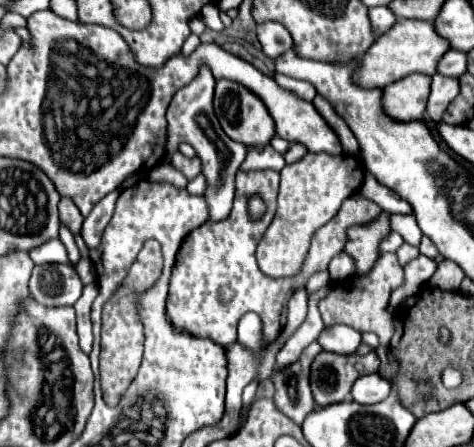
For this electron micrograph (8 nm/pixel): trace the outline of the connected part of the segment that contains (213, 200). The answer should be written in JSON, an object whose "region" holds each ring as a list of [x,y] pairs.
{"region":[[[201,72],[189,86],[181,88],[169,108],[167,108],[167,158],[165,162],[169,162],[169,156],[177,150],[177,144],[187,142],[195,148],[197,157],[202,163],[202,173],[207,180],[207,204],[209,204],[209,220],[217,222],[221,218],[227,218],[227,214],[231,212],[233,206],[233,192],[235,192],[235,174],[239,164],[245,160],[247,156],[247,146],[231,142],[231,138],[227,138],[227,134],[221,130],[215,112],[213,112],[213,90],[215,90],[215,78],[211,78],[209,72]]]}

